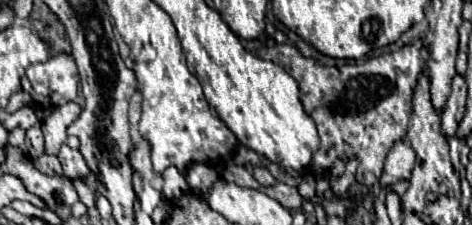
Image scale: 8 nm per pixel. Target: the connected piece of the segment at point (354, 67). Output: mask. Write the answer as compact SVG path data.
M422 41L412 47L402 47L390 55L386 53L368 59L364 65L346 63L342 67L324 67L314 59L304 59L300 51L290 43L272 47L262 45L258 49L258 57L270 59L284 67L300 85L300 101L304 105L304 111L316 123L320 135L320 147L312 157L310 171L330 171L336 157L344 163L356 157L360 163L356 169L356 181L360 185L374 187L374 183L382 175L386 153L408 131L412 91L424 67L420 51Z

